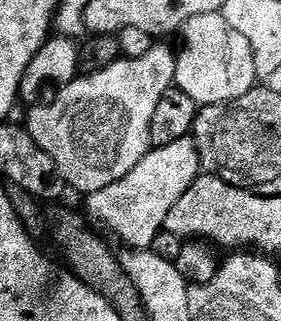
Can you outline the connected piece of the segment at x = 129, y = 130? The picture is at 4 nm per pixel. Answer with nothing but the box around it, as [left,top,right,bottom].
[24,43,176,195]

